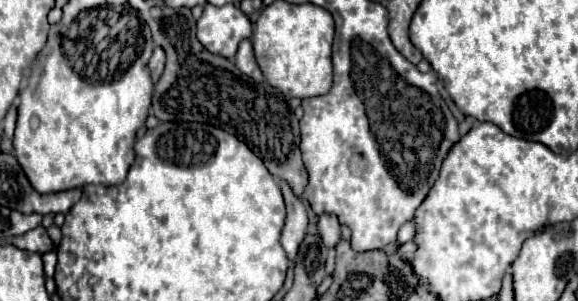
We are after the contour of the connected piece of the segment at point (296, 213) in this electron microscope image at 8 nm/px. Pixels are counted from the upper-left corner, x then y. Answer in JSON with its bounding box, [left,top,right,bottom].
[279,181,307,261]

